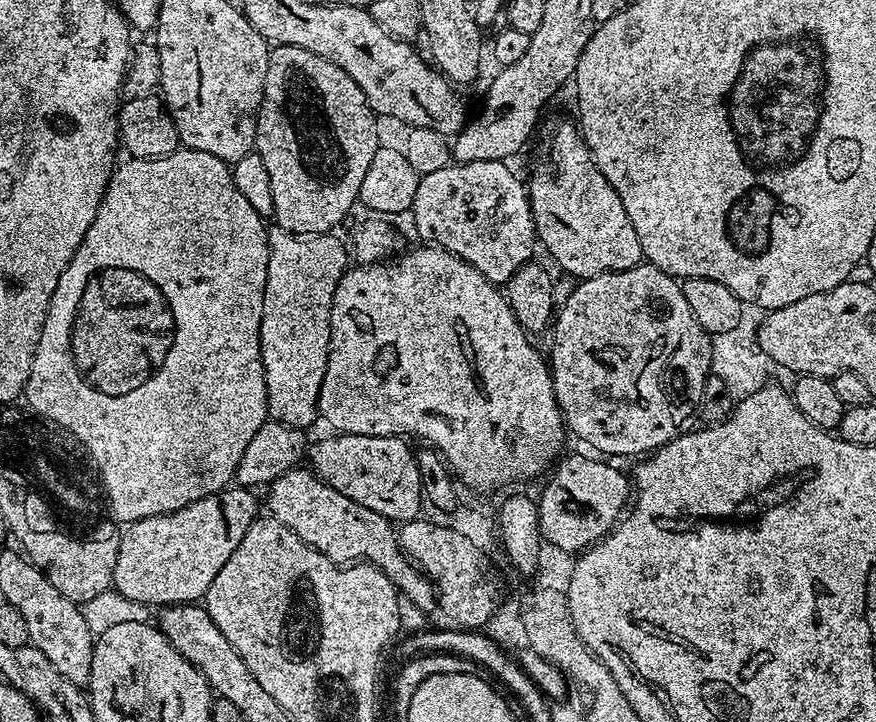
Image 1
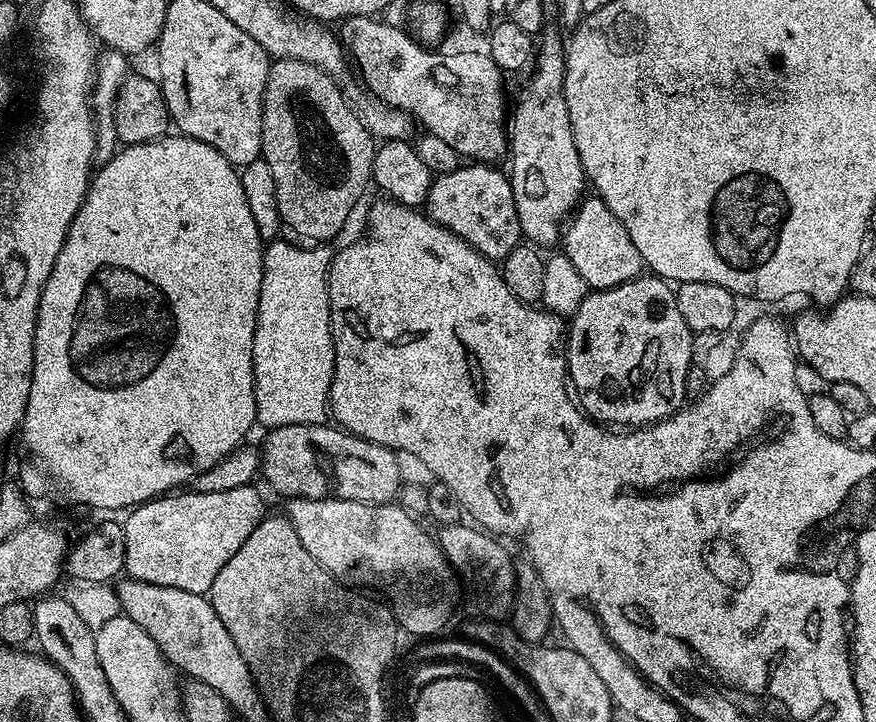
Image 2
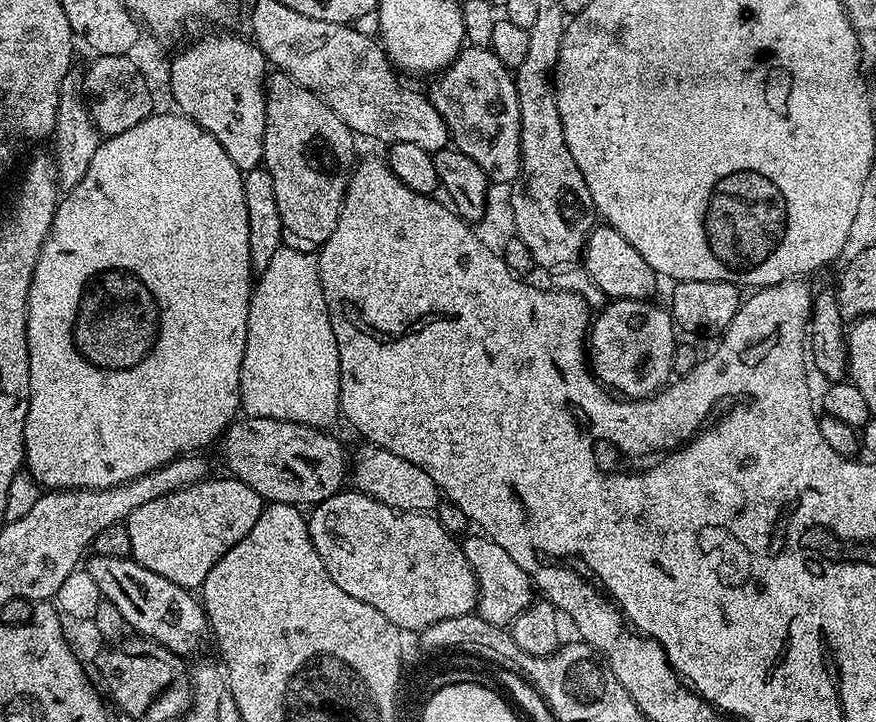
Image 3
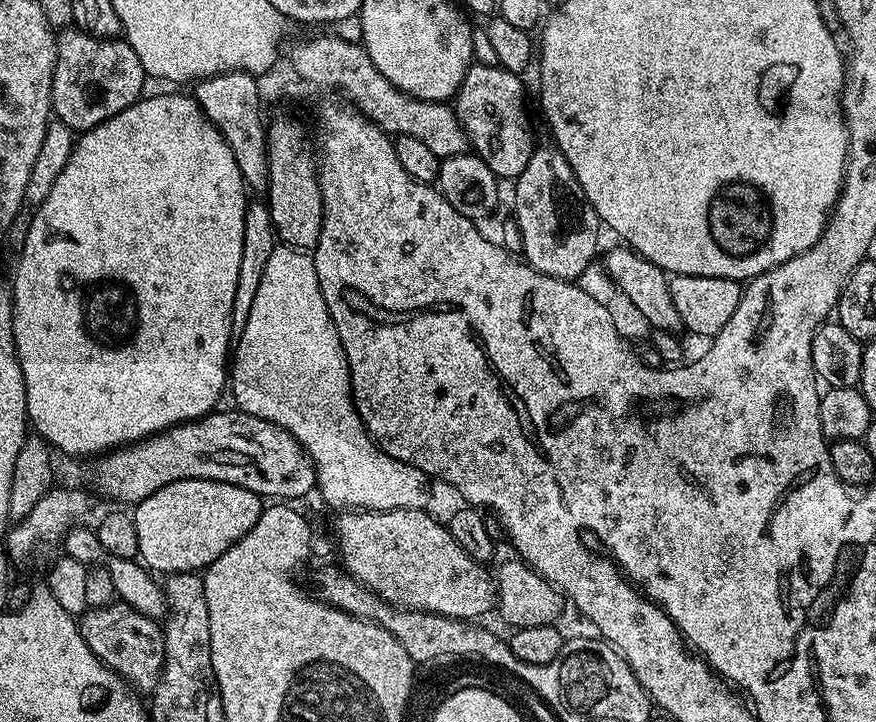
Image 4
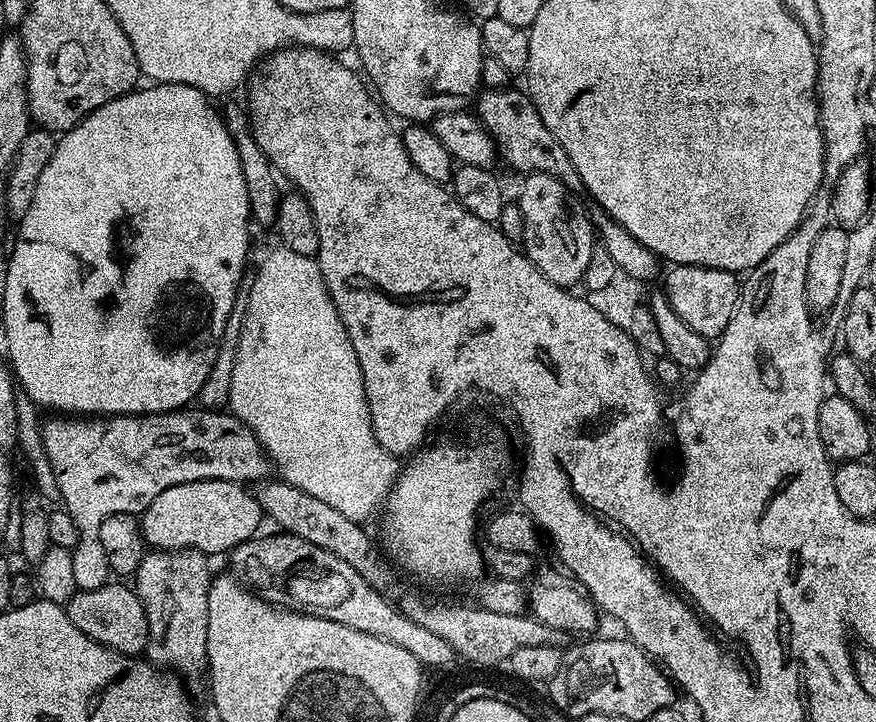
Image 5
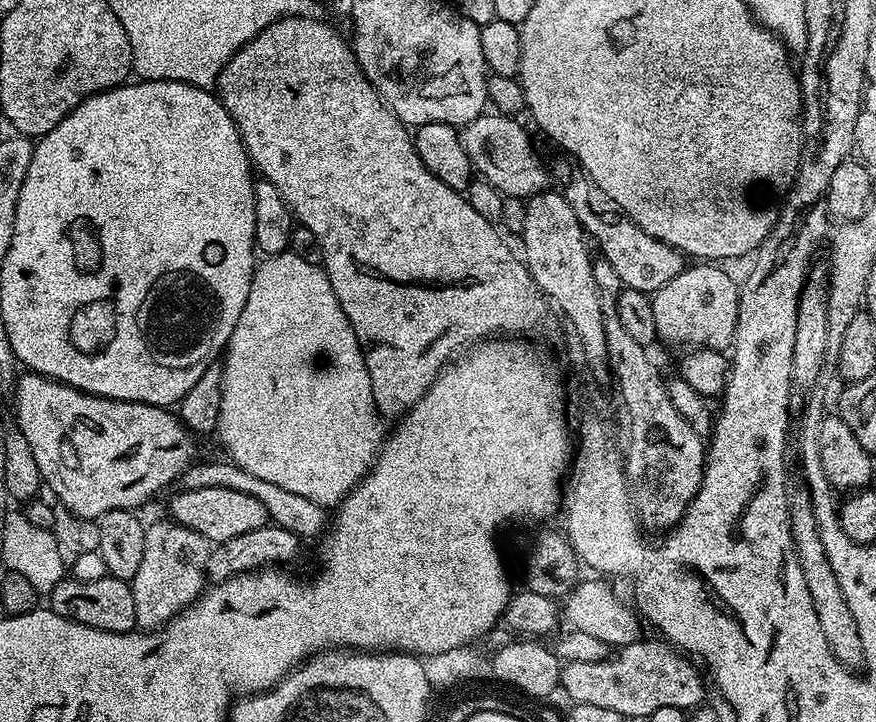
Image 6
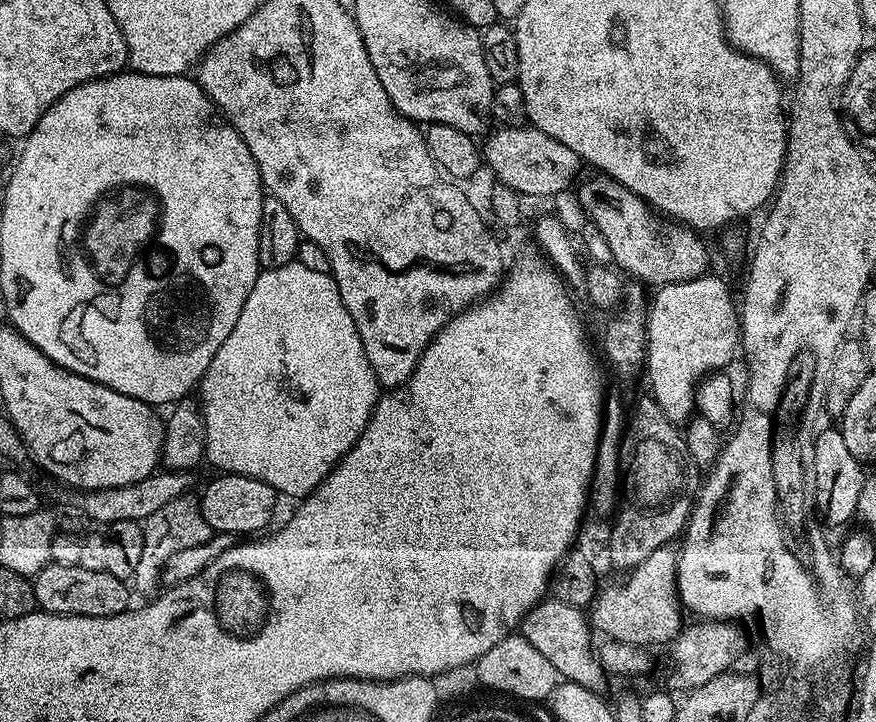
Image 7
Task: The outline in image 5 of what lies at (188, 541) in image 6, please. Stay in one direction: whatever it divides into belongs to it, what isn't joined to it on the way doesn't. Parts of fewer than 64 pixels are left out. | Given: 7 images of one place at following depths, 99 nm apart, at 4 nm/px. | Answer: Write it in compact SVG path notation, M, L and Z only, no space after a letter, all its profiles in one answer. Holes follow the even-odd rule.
M196 548L152 550L144 555L134 577L134 591L142 602L148 623L147 659L157 669L171 670L185 681L203 681L208 671L208 651L206 650L208 591L214 575L213 569L208 569L208 560L209 557Z

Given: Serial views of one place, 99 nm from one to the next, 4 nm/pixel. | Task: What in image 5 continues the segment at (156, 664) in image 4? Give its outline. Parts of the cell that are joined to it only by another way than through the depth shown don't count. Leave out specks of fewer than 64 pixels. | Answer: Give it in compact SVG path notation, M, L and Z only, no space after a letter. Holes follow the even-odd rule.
M109 582L98 586L98 590L77 590L68 599L66 611L70 622L74 622L82 634L94 638L94 642L120 652L123 656L139 657L148 646L148 623L142 602L135 591L124 584L127 583Z

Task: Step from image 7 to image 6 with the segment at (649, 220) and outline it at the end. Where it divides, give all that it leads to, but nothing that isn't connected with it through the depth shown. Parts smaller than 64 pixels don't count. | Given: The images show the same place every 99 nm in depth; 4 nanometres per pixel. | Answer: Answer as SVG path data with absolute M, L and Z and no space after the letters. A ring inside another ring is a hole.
M587 178L572 180L562 188L562 195L574 210L585 233L592 240L596 239L596 244L600 247L599 255L610 262L610 266L614 266L624 288L651 294L666 286L670 278L674 278L685 268L686 260L682 253L666 242L646 234L646 230L639 228L629 216L624 215L623 210L610 198L610 194L606 194L606 190L599 188L594 181Z

